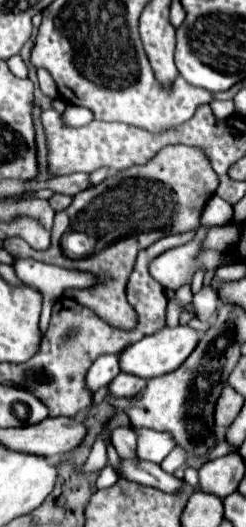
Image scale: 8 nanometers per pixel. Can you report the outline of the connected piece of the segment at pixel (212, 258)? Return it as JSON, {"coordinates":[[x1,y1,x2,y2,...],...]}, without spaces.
{"coordinates":[[200,229,194,241,164,251,154,261,150,261,150,275,164,287,164,289,178,289,184,283,192,281,196,269,216,269,224,263,224,253,220,251,202,251,200,243,206,237,208,229]]}

